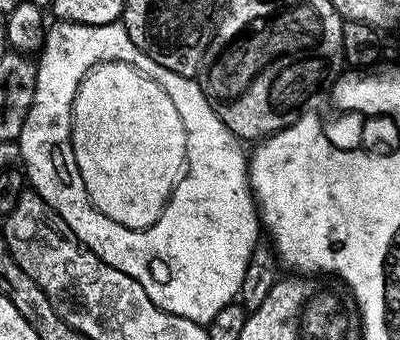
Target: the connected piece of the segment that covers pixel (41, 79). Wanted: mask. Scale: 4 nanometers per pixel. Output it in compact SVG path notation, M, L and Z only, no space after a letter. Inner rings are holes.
M57 21L48 26L44 53L45 58L36 62L35 99L27 111L27 119L23 119L23 131L16 139L28 188L38 193L61 216L62 223L86 249L99 255L103 263L115 267L115 271L131 275L131 279L141 284L149 298L158 302L163 311L202 323L215 319L215 315L219 315L223 307L234 304L235 298L240 294L243 271L247 271L251 251L259 240L259 214L253 192L249 190L247 149L241 138L232 136L229 130L222 126L219 115L213 112L213 104L201 89L200 80L175 75L175 71L159 67L159 63L155 63L151 55L139 51L139 47L131 43L131 35L127 35L124 24L84 25ZM104 61L127 63L140 73L147 74L156 85L164 87L167 95L177 104L177 110L181 112L185 124L187 172L174 187L159 219L146 229L128 229L126 225L117 225L115 219L107 219L107 215L100 213L91 203L87 187L79 175L79 167L75 163L75 151L71 143L73 100L86 73L94 65L101 65Z

